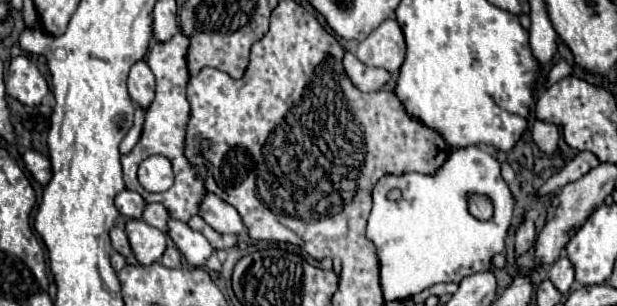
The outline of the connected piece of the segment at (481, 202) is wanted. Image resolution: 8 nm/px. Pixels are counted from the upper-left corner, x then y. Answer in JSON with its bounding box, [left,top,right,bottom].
[469,195,493,221]

